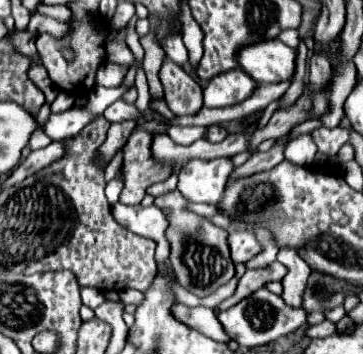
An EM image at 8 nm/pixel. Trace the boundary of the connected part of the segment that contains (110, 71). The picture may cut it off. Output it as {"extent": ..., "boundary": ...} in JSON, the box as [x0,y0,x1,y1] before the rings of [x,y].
{"extent":[97,61,128,88],"boundary":[[[107,61],[99,66],[97,70],[97,84],[105,86],[105,88],[117,88],[123,78],[125,78],[125,72],[128,72],[128,68],[125,66],[119,66]]]}

